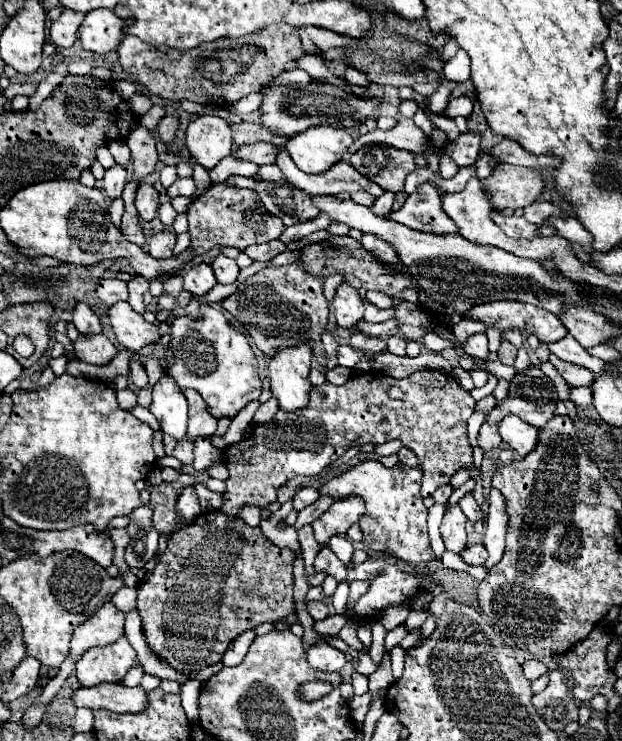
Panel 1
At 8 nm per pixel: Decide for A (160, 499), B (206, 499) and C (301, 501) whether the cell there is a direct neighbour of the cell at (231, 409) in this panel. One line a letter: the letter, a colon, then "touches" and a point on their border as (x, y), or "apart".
A: apart
B: apart
C: apart

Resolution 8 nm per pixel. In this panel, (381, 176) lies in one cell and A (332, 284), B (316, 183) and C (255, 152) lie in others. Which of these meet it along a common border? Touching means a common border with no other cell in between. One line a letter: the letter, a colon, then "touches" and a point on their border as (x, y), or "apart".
A: apart
B: touches (364, 175)
C: apart

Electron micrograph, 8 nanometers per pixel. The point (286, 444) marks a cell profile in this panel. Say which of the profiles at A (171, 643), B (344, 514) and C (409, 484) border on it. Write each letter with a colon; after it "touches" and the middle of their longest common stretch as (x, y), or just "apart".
A: touches (227, 514)
B: apart
C: touches (421, 482)

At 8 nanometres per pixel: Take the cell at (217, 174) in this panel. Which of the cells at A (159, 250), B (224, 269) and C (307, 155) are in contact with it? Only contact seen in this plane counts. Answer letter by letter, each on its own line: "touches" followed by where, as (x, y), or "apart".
A: apart
B: apart
C: apart

